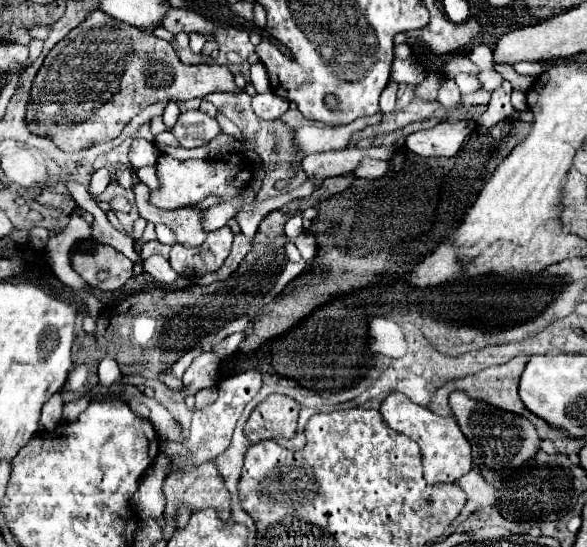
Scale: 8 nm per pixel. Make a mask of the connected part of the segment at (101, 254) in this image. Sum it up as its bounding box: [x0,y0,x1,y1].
[71,245,133,291]

